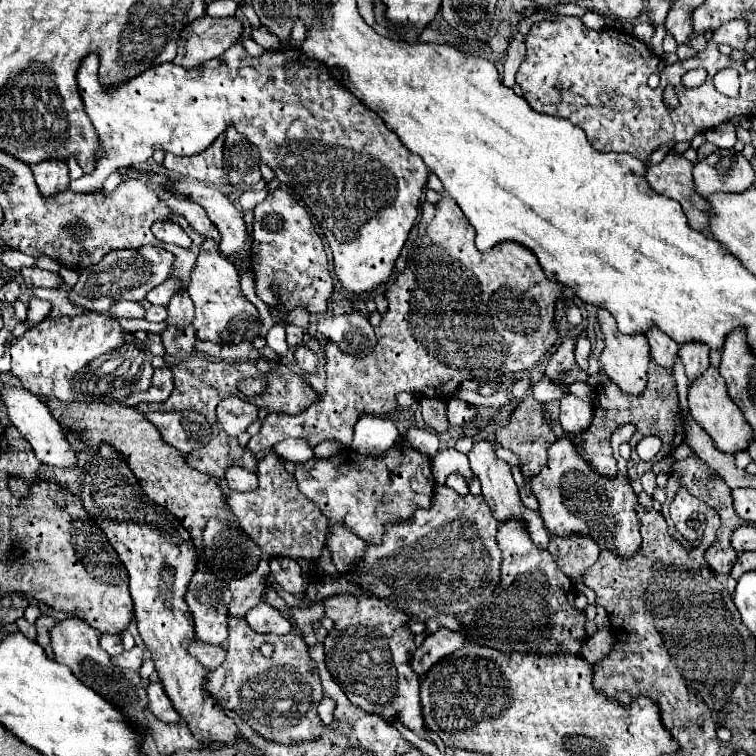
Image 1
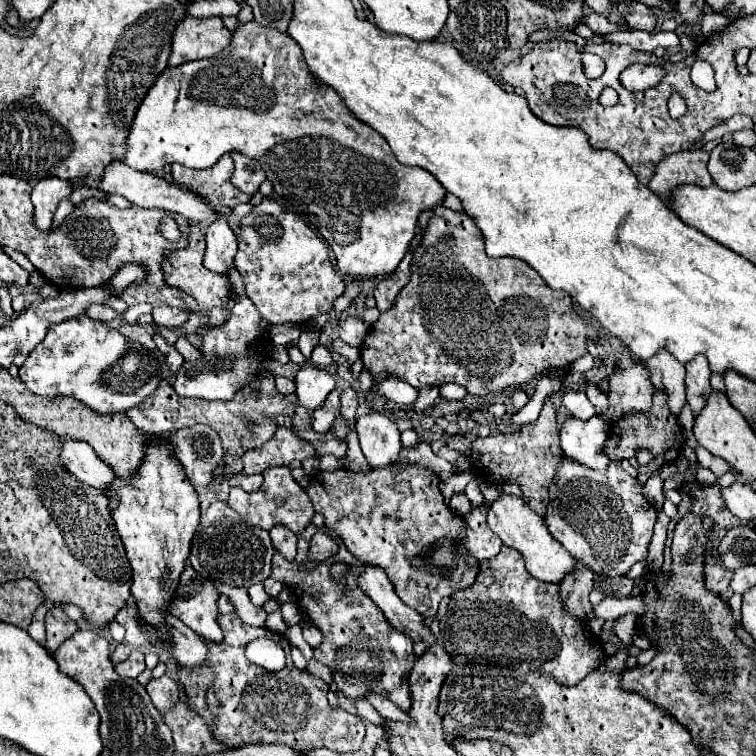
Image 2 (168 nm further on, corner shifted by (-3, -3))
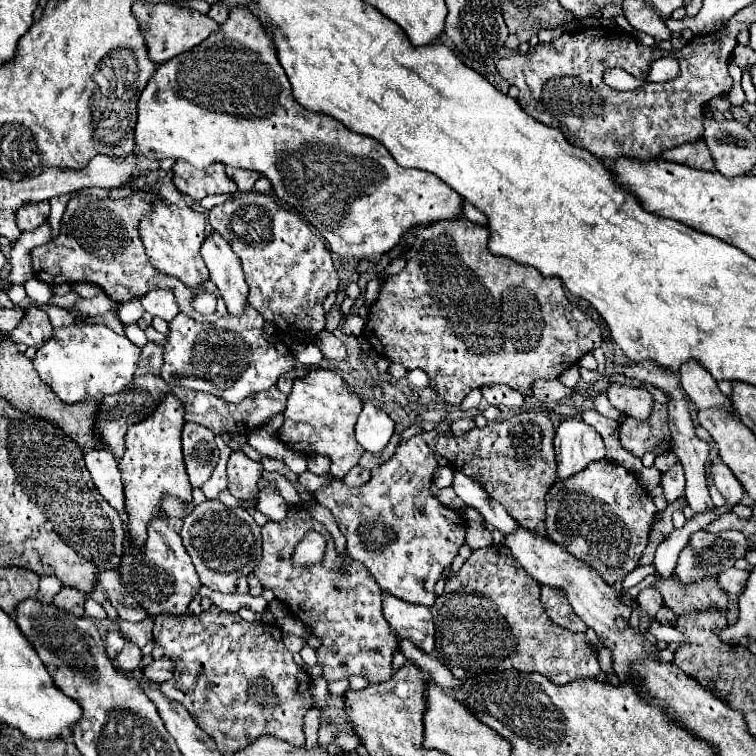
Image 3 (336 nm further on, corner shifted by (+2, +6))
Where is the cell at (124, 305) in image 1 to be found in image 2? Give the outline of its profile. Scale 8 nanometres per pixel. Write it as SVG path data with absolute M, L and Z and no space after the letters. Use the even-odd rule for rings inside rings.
M93 304L93 306L89 306L87 308L87 314L89 316L93 316L93 318L97 318L97 320L103 320L103 322L113 322L115 318L121 318L121 314L119 312L115 312L113 308L109 308L109 306L105 306L105 304Z

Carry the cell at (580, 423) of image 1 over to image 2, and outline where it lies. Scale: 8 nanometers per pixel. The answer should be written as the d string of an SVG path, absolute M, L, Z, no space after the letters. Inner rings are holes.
M601 414L589 420L567 418L561 428L561 450L567 458L589 468L605 468L609 458L603 454L603 444L609 438L609 424Z

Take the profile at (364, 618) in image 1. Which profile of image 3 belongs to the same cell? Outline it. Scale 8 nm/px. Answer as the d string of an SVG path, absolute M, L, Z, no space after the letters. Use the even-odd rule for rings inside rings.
M290 507L288 517L282 523L270 521L262 527L262 559L254 569L254 575L264 589L270 589L278 601L288 605L290 613L298 617L310 633L322 639L316 655L328 681L362 675L368 683L384 683L392 677L392 657L398 649L398 637L382 615L382 589L362 563L340 557L332 545L334 539L322 523L312 519L304 507ZM312 529L326 539L328 547L324 557L310 567L294 567L294 547Z

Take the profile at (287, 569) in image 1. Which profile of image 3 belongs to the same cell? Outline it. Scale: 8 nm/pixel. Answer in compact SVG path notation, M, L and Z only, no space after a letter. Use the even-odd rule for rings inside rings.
M262 489L258 493L258 509L272 521L284 521L288 505L276 489Z

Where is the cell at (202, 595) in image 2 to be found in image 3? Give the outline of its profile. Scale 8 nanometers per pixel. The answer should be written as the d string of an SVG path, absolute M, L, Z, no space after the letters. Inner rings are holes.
M156 517L148 525L148 539L142 547L136 547L128 535L124 543L124 557L120 559L120 567L116 569L124 587L132 591L134 599L142 605L142 609L148 615L160 615L160 613L174 613L174 615L186 615L186 609L190 601L200 591L200 579L198 573L180 541L180 535L176 529L172 529L166 519Z

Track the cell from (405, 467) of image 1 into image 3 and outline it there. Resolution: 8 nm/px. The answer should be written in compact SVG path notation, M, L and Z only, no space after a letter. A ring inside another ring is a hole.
M422 435L402 441L394 455L372 469L372 479L362 487L350 489L340 479L314 491L314 499L328 507L346 537L346 551L354 561L366 565L382 591L394 597L430 607L434 585L442 569L452 563L464 545L466 519L442 505L430 491L432 473L438 467L432 449Z

